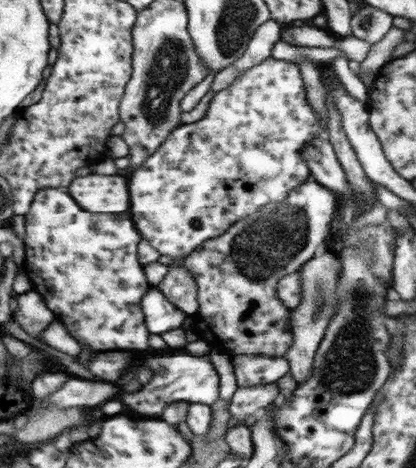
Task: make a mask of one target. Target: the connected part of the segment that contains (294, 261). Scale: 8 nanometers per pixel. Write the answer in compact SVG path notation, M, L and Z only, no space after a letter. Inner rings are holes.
M310 179L303 185L297 186L297 189L289 194L289 198L286 202L265 206L264 209L259 210L259 212L248 217L245 221L237 222L237 224L232 226L223 236L207 241L204 246L201 246L201 249L193 252L192 256L187 257L185 265L189 268L188 272L197 280L199 286L201 310L196 316L195 326L198 329L200 338L210 343L212 347L233 357L239 356L239 354L265 354L265 356L275 356L275 358L279 358L279 356L286 357L289 352L289 346L292 346L293 343L293 330L291 326L291 309L285 305L285 301L281 299L281 295L279 294L280 285L289 274L299 272L300 267L304 265L307 260L313 258L313 252L317 250L317 246L325 240L325 236L327 236L327 232L329 232L329 224L331 224L333 212L335 212L333 192L325 186L321 186L319 183L315 182L315 180ZM215 252L221 252L221 254L225 255L223 263L219 264L219 262L215 262L215 258L213 258Z

